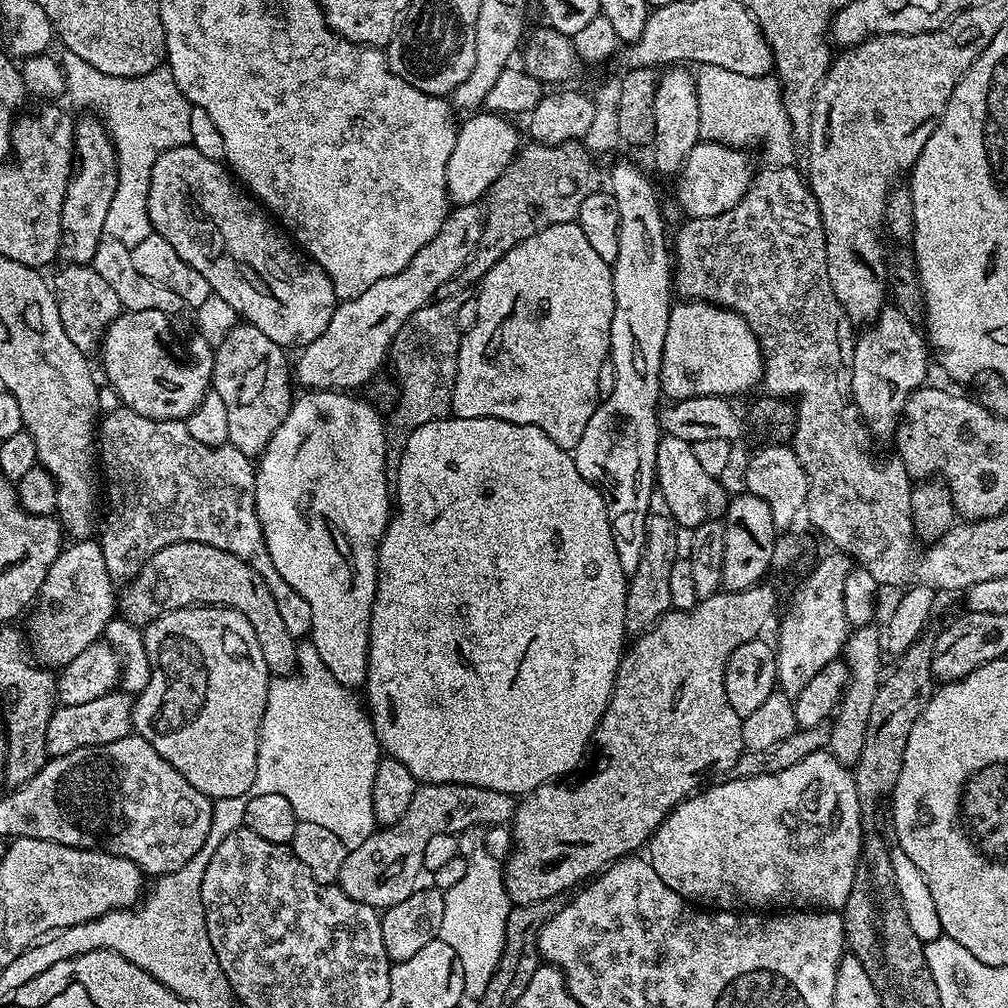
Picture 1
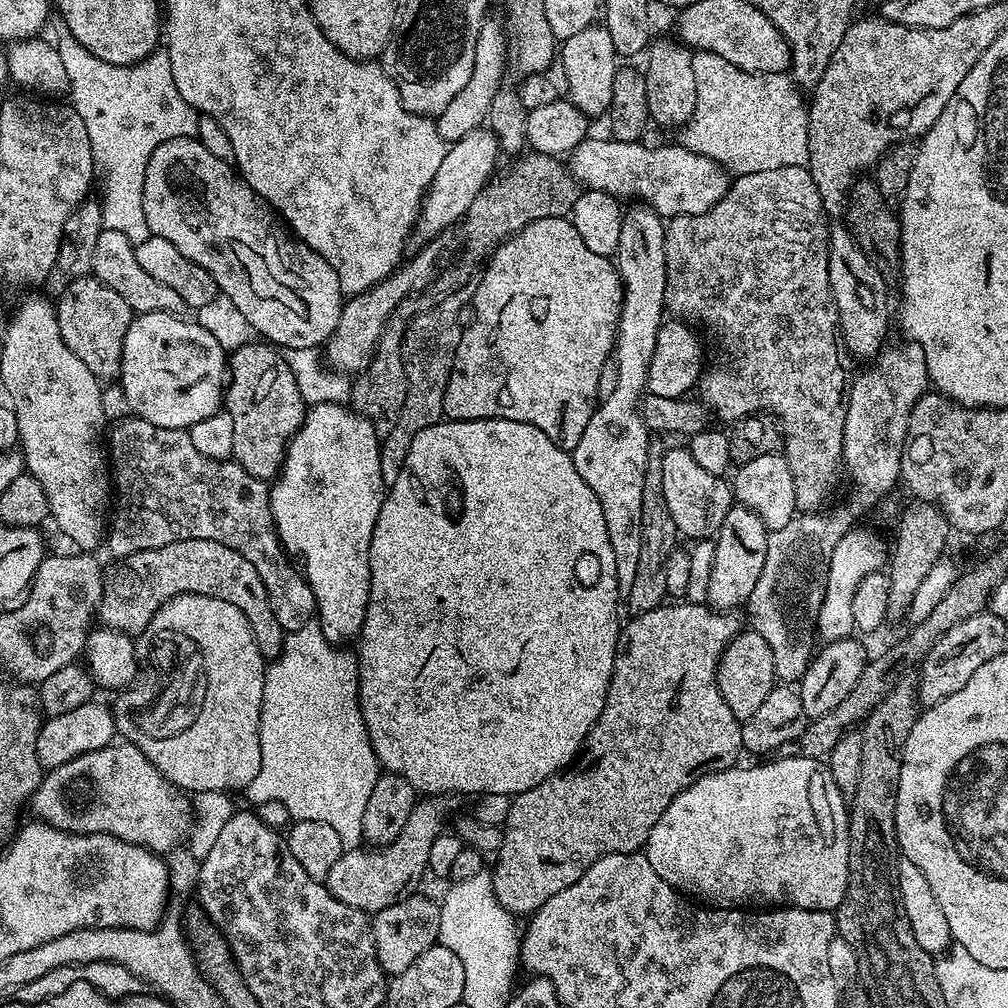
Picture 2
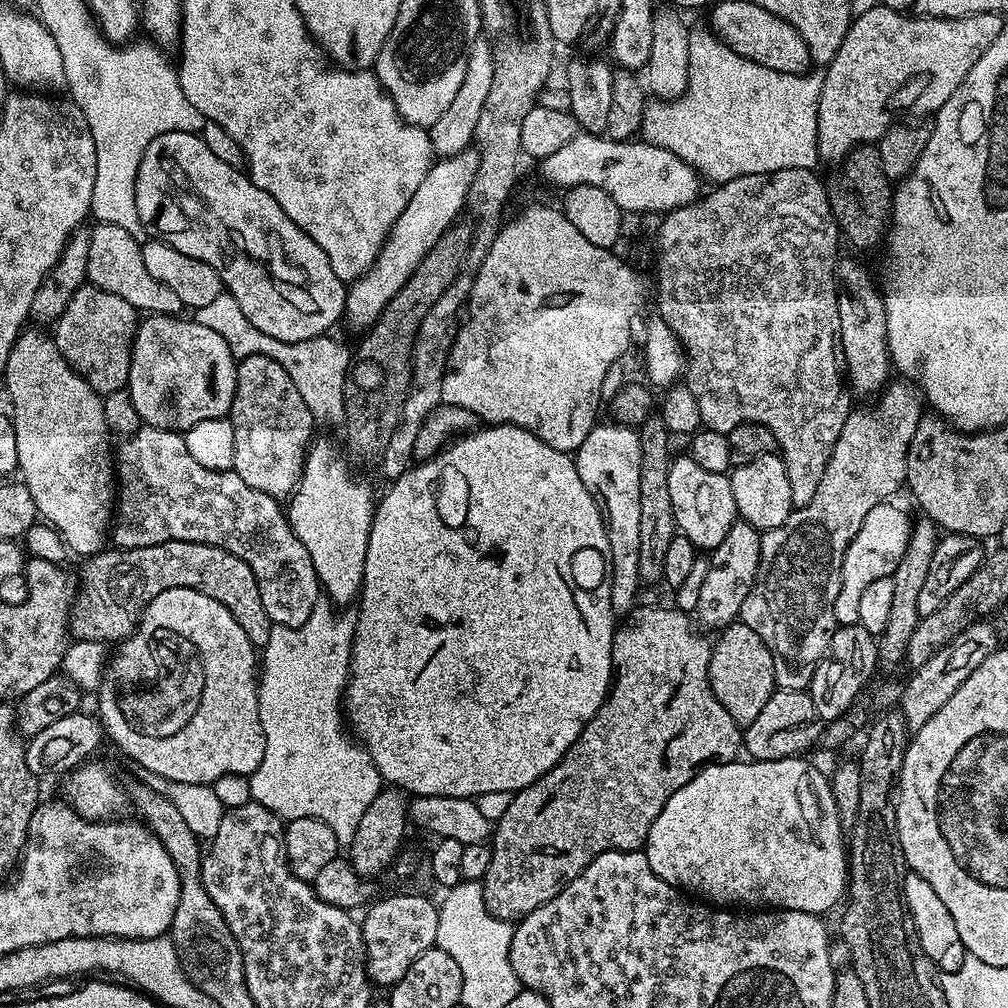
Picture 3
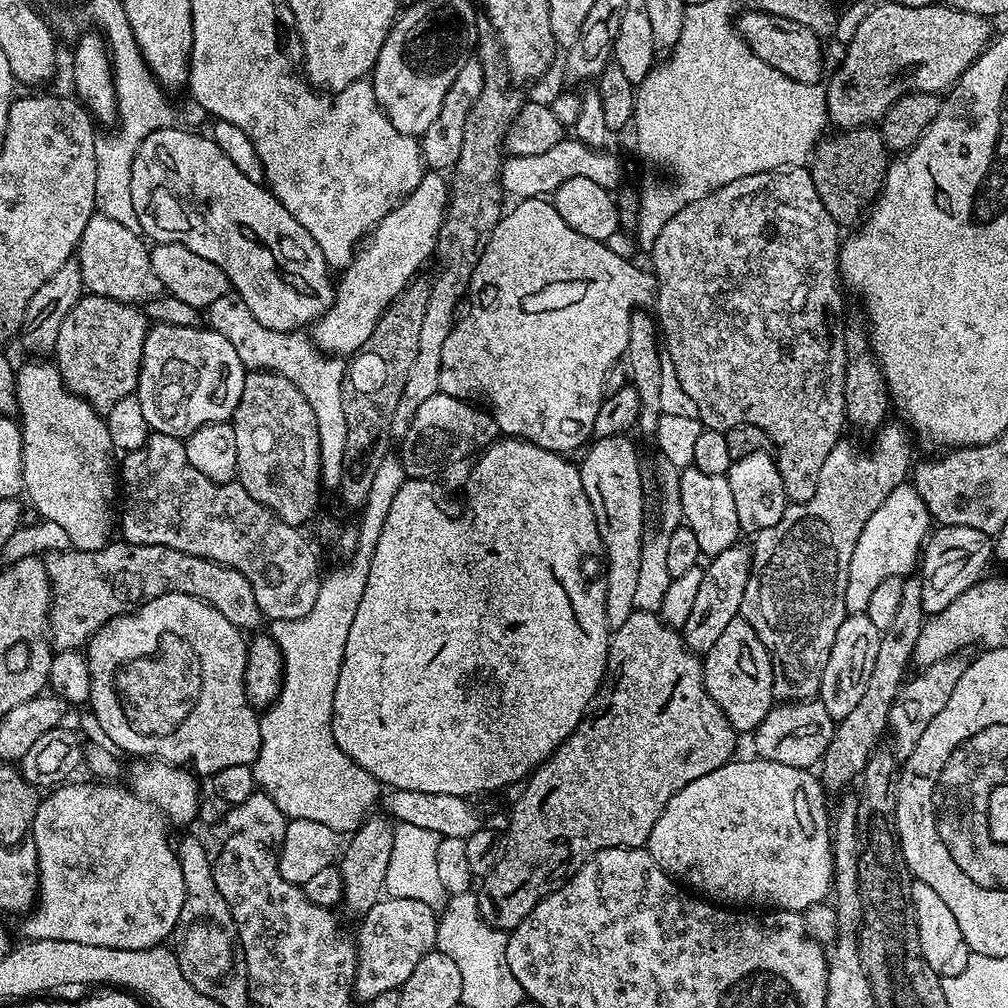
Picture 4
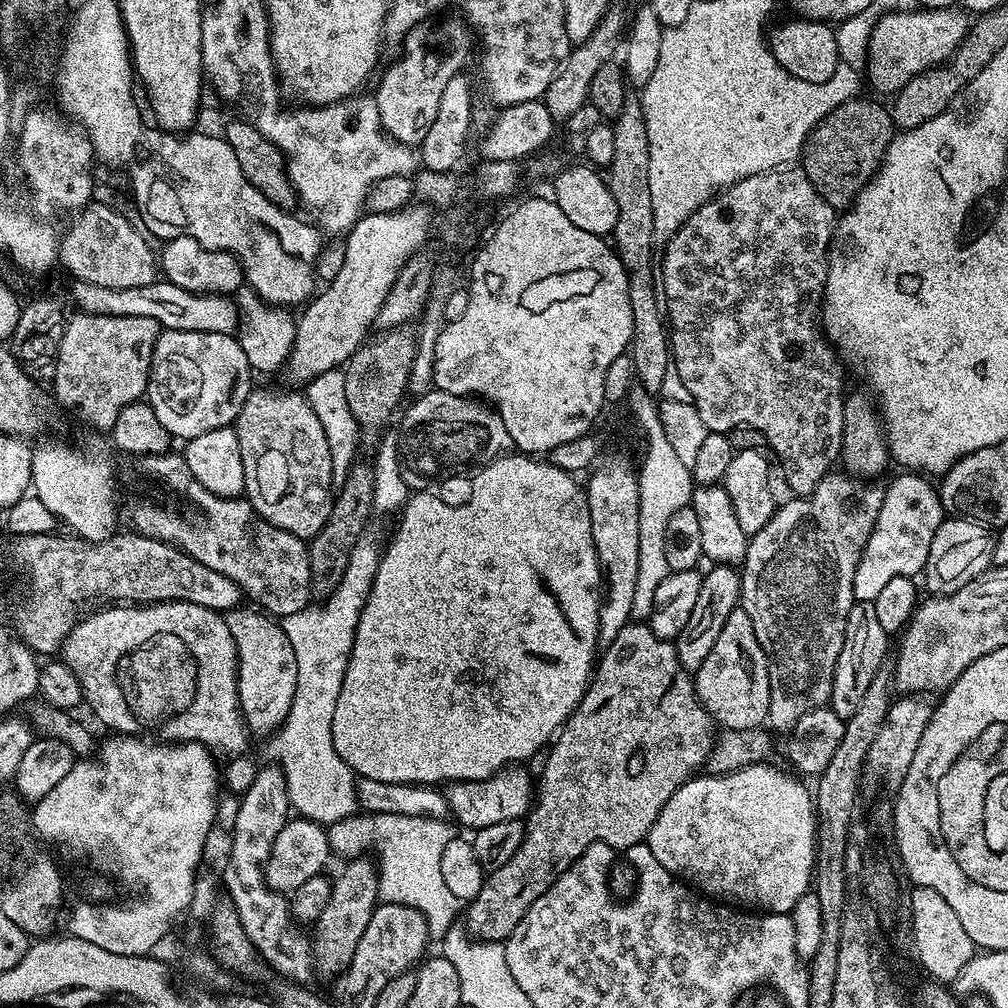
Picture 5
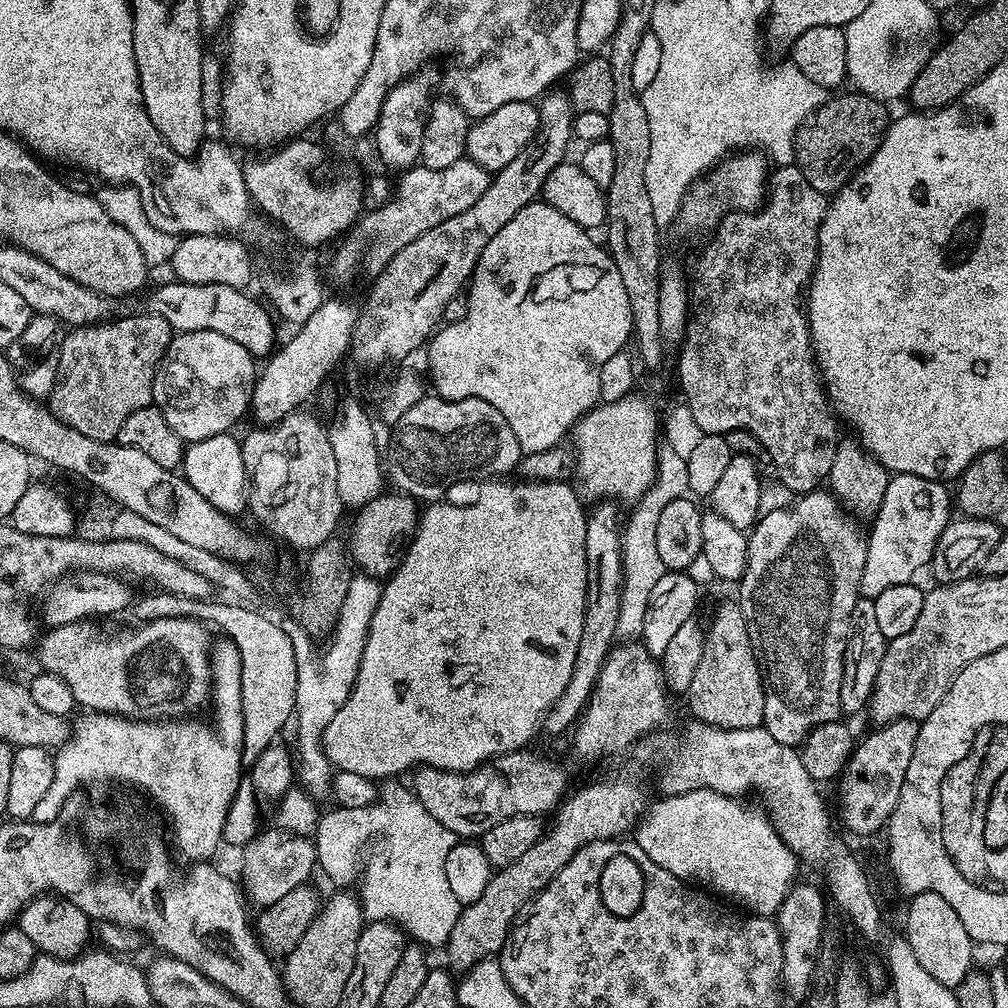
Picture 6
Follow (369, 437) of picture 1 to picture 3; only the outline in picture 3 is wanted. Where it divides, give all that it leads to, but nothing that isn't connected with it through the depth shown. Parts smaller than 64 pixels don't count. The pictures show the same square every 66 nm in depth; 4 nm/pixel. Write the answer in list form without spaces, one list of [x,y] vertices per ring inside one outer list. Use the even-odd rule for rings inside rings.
[[[313,439],[304,457],[304,469],[300,472],[300,481],[287,501],[286,515],[288,525],[294,530],[298,542],[306,546],[310,562],[314,562],[314,570],[320,579],[321,589],[327,595],[329,592],[336,600],[355,601],[360,595],[373,511],[374,496],[372,500],[371,490],[348,469],[347,462],[336,453],[335,446],[328,440]]]

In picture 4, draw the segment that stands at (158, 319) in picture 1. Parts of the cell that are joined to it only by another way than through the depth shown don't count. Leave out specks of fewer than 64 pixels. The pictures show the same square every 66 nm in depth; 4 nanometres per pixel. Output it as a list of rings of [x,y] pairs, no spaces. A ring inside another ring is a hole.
[[[153,323],[146,334],[142,350],[142,366],[135,396],[142,406],[142,418],[153,433],[188,437],[191,432],[207,424],[231,421],[234,410],[242,398],[246,369],[234,346],[222,334],[208,326],[168,325]]]

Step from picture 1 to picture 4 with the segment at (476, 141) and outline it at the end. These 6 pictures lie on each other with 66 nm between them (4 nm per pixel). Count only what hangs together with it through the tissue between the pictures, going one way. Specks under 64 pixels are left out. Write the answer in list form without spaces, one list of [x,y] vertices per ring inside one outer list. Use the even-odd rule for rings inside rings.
[[[425,171],[420,184],[408,196],[404,197],[396,207],[378,222],[378,226],[368,233],[366,239],[356,250],[356,256],[350,262],[348,268],[339,273],[338,283],[335,285],[336,297],[326,314],[320,317],[315,324],[311,325],[310,335],[313,343],[320,351],[335,354],[337,357],[348,358],[355,354],[360,347],[374,334],[374,326],[382,318],[382,314],[394,302],[394,298],[407,286],[417,275],[416,272],[427,262],[436,250],[436,239],[440,233],[440,227],[444,216],[448,213],[448,200],[450,197],[450,184],[444,180],[439,171]]]

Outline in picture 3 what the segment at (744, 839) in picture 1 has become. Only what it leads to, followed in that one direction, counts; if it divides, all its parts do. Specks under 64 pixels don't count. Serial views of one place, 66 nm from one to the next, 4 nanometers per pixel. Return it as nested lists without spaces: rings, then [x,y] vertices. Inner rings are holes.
[[[793,755],[774,761],[749,759],[748,764],[743,764],[743,759],[737,758],[731,764],[706,765],[697,776],[690,778],[690,782],[686,782],[686,786],[682,786],[682,790],[672,795],[670,802],[662,806],[662,814],[654,818],[654,826],[650,826],[650,834],[644,841],[642,849],[645,858],[650,862],[650,870],[654,870],[654,874],[658,874],[660,880],[665,880],[673,888],[683,890],[688,894],[695,894],[716,906],[739,906],[744,910],[764,909],[786,912],[798,910],[799,912],[825,914],[824,912],[830,911],[836,903],[839,905],[845,895],[848,878],[846,829],[840,824],[838,806],[832,793],[829,777],[825,773],[823,776],[810,761],[804,759],[808,758]],[[812,876],[824,876],[824,896],[812,896]]]

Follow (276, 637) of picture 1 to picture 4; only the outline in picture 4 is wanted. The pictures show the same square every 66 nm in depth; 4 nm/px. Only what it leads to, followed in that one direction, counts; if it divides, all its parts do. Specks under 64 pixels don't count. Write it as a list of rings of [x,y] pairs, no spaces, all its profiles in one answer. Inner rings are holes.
[[[109,542],[102,550],[67,550],[68,552],[52,552],[43,557],[52,583],[52,608],[48,612],[48,627],[53,649],[62,652],[83,649],[103,624],[110,622],[115,616],[123,616],[126,612],[139,609],[147,600],[153,600],[167,592],[190,594],[194,598],[205,600],[210,606],[214,606],[214,610],[218,610],[218,614],[222,614],[222,618],[230,618],[234,627],[241,630],[256,628],[262,623],[252,584],[238,570],[214,560],[174,550],[170,546],[119,543]]]

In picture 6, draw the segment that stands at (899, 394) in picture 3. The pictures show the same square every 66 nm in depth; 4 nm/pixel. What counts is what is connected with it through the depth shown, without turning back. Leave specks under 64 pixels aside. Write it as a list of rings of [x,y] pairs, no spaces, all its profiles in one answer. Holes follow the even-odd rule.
[[[817,490],[799,497],[797,504],[791,503],[785,508],[773,512],[765,512],[747,533],[748,562],[744,575],[738,581],[740,597],[738,603],[742,614],[748,619],[748,633],[752,649],[760,662],[764,677],[764,727],[767,732],[774,734],[778,742],[796,748],[803,745],[808,733],[824,723],[839,721],[842,713],[840,710],[840,695],[842,694],[842,674],[844,673],[844,655],[848,649],[848,634],[852,631],[852,615],[857,600],[861,599],[860,579],[862,570],[866,566],[866,550],[868,549],[867,535],[862,531],[855,519],[846,511],[843,504],[828,490]]]

